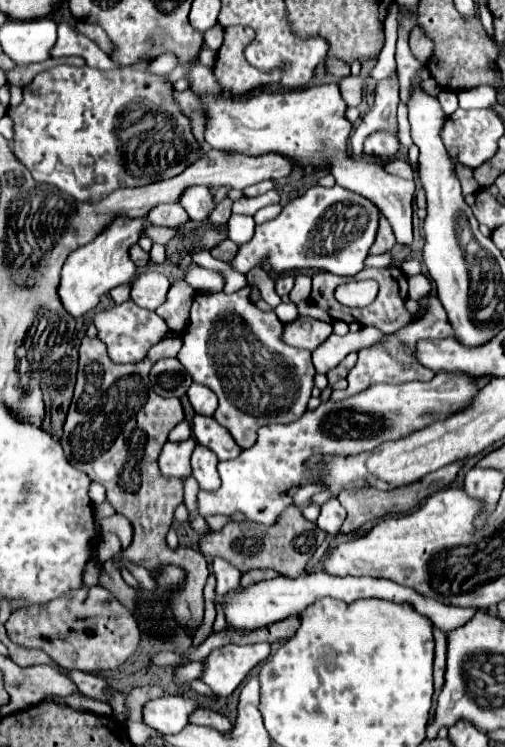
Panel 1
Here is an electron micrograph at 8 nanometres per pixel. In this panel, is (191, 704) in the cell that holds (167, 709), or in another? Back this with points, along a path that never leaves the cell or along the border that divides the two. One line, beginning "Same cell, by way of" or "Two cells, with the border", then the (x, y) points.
Same cell, by way of (179, 705)

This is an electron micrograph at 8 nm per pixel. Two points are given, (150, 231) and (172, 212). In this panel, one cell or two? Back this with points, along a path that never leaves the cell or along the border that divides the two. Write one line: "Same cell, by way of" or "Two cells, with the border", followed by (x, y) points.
Two cells, with the border (150, 224), (153, 224), (154, 226), (163, 226), (166, 228), (180, 227)

